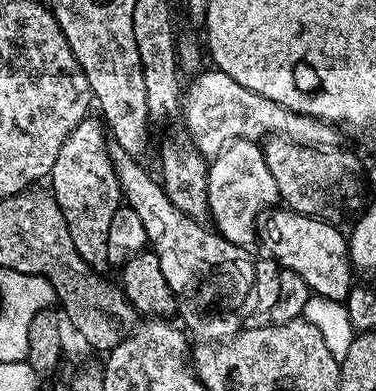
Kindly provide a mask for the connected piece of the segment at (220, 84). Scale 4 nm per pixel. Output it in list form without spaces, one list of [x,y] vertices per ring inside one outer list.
[[[208,68],[192,81],[195,82],[188,89],[186,86],[181,97],[181,116],[197,151],[208,159],[214,159],[233,141],[258,142],[268,135],[288,137],[289,140],[302,145],[336,144],[337,129],[334,124],[289,111],[273,103],[273,99],[267,99],[265,95],[259,95],[257,91],[243,87],[241,83],[237,83],[237,79],[231,79],[220,69]]]

